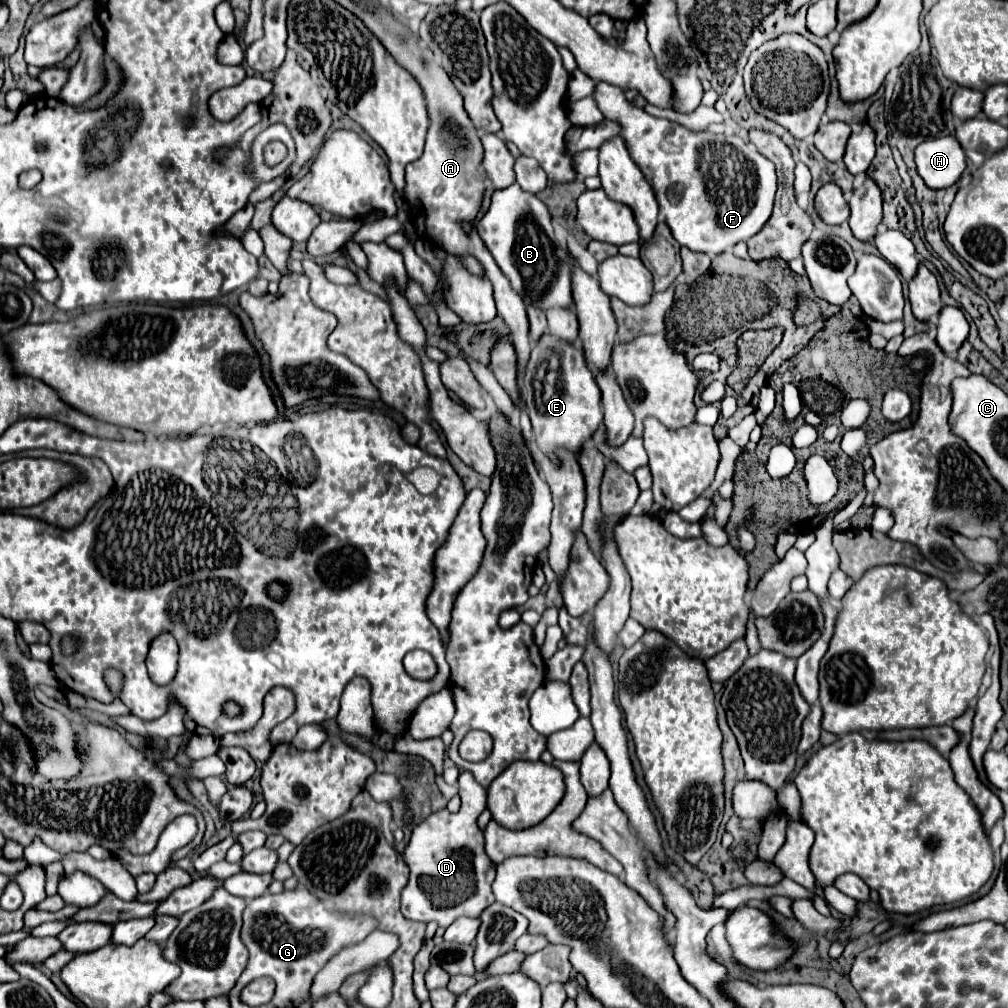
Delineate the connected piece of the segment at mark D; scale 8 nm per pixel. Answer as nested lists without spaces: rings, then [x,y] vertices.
[[[470,772],[460,774],[458,786],[462,800],[460,812],[450,814],[448,810],[440,810],[430,814],[414,826],[410,844],[402,852],[410,866],[410,882],[402,890],[402,914],[424,924],[434,920],[442,928],[448,928],[460,916],[478,918],[494,902],[492,882],[496,866],[484,852],[484,836],[476,824],[486,808],[486,790],[476,784]]]

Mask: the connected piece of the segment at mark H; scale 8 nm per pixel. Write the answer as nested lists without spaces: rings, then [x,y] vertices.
[[[956,136],[926,140],[916,148],[918,174],[930,188],[948,188],[966,168],[966,156]]]

